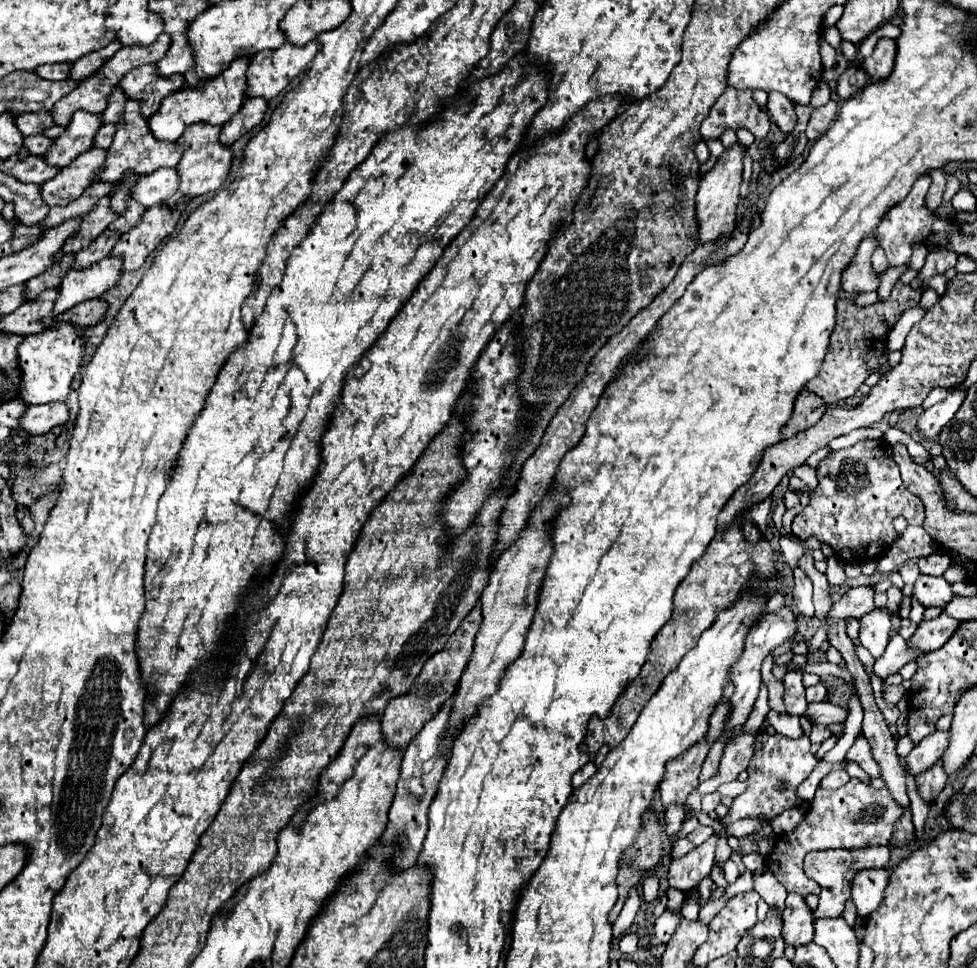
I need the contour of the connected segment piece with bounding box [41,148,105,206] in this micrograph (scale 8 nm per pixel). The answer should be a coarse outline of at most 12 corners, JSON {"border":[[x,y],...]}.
{"border":[[89,148],[53,180],[41,184],[47,206],[77,200],[105,162]]}

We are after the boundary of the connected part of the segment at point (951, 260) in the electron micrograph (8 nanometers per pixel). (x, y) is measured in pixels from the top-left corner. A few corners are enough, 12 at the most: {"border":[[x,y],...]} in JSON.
{"border":[[939,248],[927,256],[919,280],[947,272],[957,264],[957,254]]}

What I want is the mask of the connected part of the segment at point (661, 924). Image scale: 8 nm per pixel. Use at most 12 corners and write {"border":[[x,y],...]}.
{"border":[[665,910],[655,922],[657,940],[667,944],[681,922],[681,914]]}

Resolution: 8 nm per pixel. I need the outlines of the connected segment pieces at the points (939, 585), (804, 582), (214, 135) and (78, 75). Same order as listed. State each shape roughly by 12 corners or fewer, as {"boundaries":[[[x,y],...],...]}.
{"boundaries":[[[919,576],[915,598],[923,606],[945,608],[951,584],[939,576]],[[799,570],[793,572],[795,606],[805,618],[815,616],[812,582]],[[193,124],[179,138],[177,194],[215,192],[227,180],[231,150],[221,126]],[[121,46],[91,52],[71,64],[69,80],[83,80],[99,70]]]}

